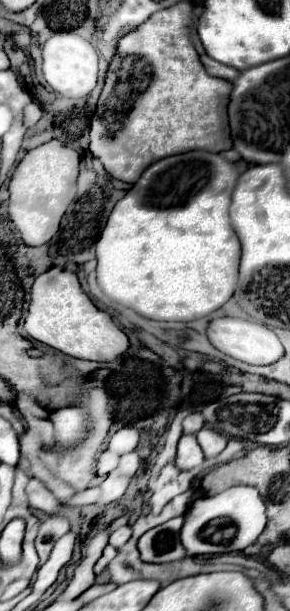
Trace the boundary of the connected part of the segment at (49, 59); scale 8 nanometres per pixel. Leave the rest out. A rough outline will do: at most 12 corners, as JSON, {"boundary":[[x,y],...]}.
{"boundary":[[72,31],[44,43],[44,77],[64,97],[96,87],[96,49]]}

